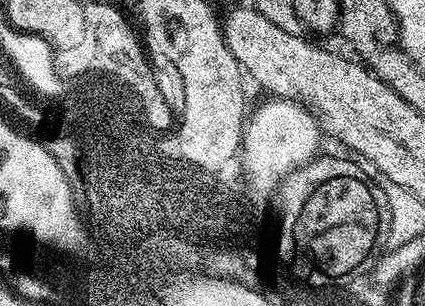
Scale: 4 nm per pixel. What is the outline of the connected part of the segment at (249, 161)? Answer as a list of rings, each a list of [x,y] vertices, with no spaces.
[[[280,98],[266,99],[266,104],[261,104],[257,109],[248,113],[241,133],[239,147],[239,161],[245,169],[243,175],[247,181],[248,191],[256,192],[258,197],[267,197],[280,185],[281,181],[305,165],[308,160],[318,155],[317,147],[321,144],[323,129],[314,113],[306,108],[304,104],[295,100],[282,100]]]

